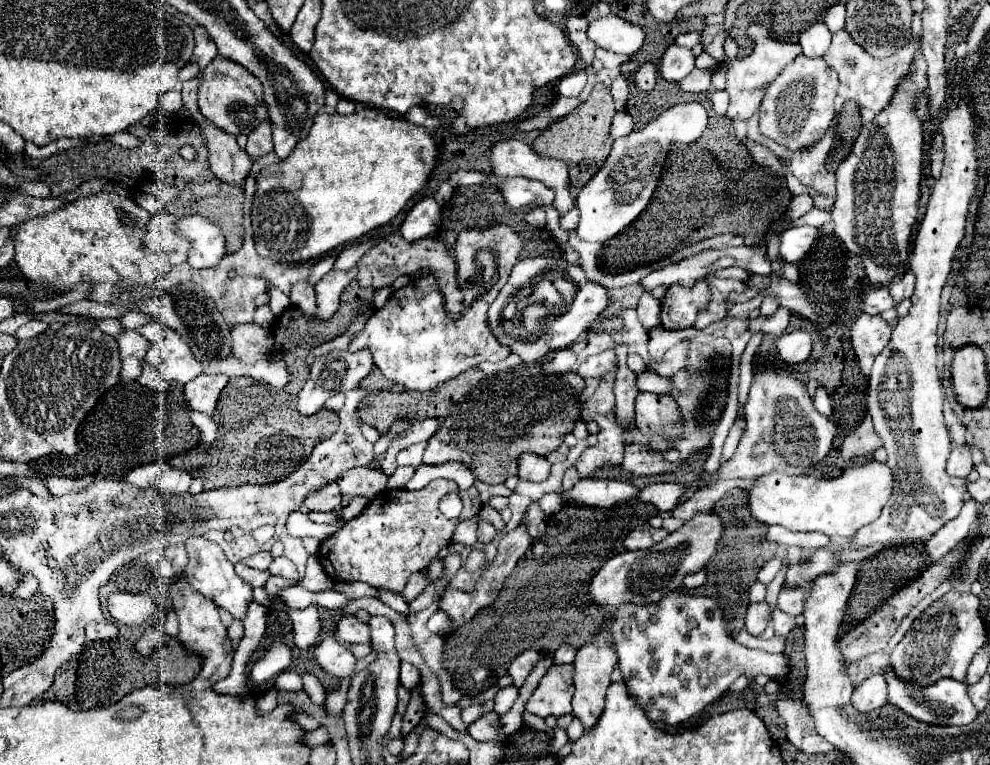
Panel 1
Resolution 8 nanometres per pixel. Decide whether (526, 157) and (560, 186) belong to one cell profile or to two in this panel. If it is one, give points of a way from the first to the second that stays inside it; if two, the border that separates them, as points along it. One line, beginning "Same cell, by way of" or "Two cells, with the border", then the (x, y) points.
Same cell, by way of (544, 173)

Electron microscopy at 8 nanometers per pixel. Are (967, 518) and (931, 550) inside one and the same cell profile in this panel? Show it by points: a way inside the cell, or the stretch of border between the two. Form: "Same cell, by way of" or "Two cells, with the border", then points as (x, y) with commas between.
Same cell, by way of (949, 536)

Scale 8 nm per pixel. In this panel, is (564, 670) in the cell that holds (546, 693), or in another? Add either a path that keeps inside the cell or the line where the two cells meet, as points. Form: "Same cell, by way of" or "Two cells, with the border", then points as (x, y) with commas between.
Same cell, by way of (555, 675)

